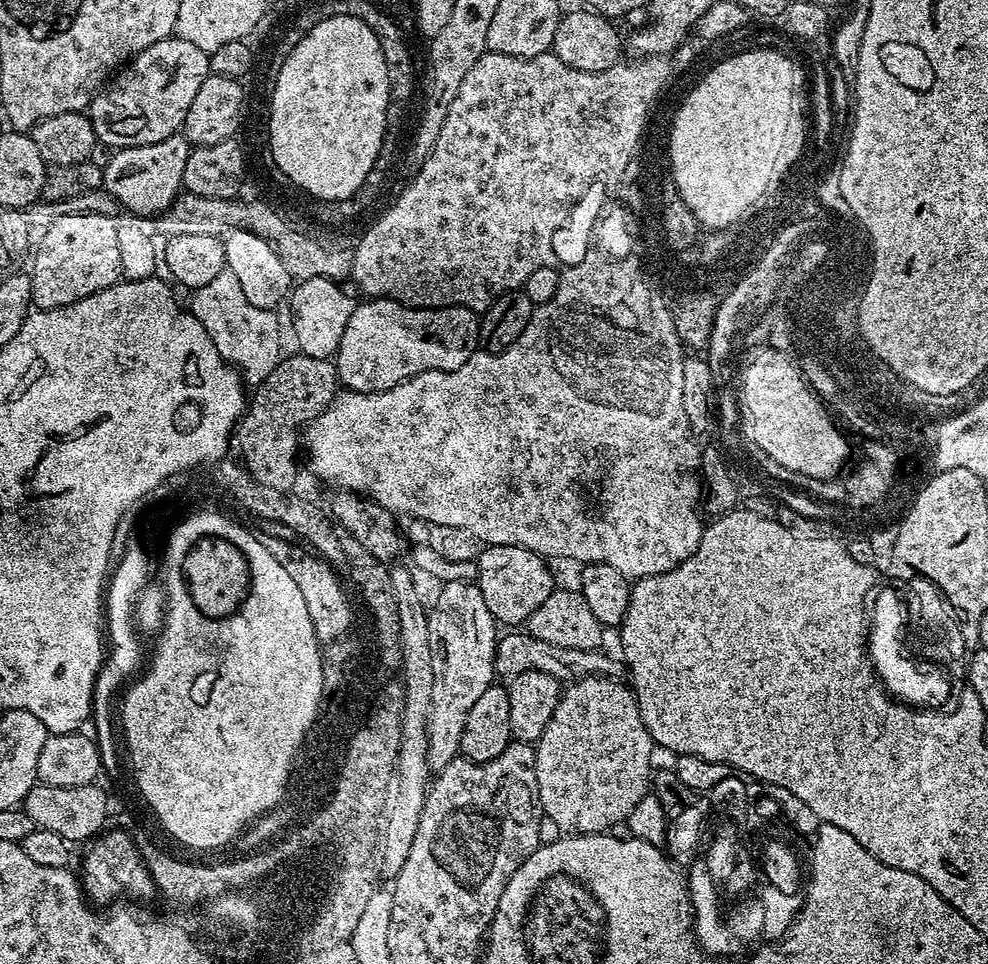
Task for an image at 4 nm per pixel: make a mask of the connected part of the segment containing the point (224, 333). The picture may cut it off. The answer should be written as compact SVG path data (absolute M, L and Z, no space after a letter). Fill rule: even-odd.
M227 268L206 286L193 289L191 296L189 312L202 323L225 363L238 369L247 383L259 384L268 378L280 363L283 353L276 314L269 309L250 306L242 293L240 281Z

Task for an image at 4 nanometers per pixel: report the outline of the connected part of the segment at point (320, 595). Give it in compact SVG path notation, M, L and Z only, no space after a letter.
M266 536L264 541L270 554L278 559L278 564L297 583L298 590L305 599L307 614L310 615L317 641L326 644L345 636L349 630L349 619L354 615L354 608L351 608L347 596L340 588L340 584L330 568L331 565L327 561L306 553L302 550L301 545L295 544L287 537Z

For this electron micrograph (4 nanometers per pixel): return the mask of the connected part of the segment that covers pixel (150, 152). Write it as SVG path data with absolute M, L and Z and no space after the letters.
M177 134L150 146L134 146L113 151L109 165L104 170L103 191L116 199L117 205L136 216L155 218L171 207L181 195L190 151L188 137Z

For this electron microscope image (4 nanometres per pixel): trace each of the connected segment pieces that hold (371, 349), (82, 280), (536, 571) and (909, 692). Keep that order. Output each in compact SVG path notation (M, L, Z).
M368 298L357 303L334 355L339 383L354 392L381 392L430 370L458 370L478 351L481 317L468 308L414 308L396 298Z
M70 214L43 229L32 260L32 304L37 309L70 306L90 294L121 283L122 259L118 250L120 224L102 214Z
M489 544L476 562L481 570L478 579L480 593L482 598L486 598L486 610L490 610L497 625L523 625L554 591L549 561L534 550L526 550L522 546Z
M888 586L879 587L873 595L870 604L868 652L879 678L885 689L897 699L912 706L925 706L927 709L936 710L945 707L951 695L947 689L945 677L933 667L919 668L906 654L902 647L904 636L904 622L906 602L903 595Z

